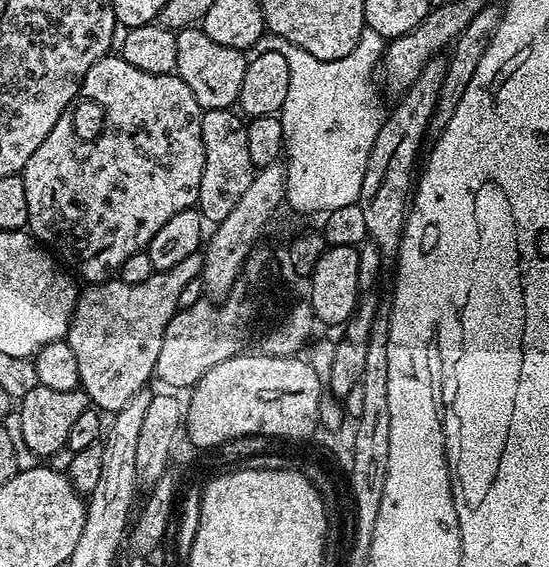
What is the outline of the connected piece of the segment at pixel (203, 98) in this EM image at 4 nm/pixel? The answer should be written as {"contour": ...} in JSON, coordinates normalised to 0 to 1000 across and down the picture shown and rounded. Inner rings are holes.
{"contour":[[[364,48],[328,51],[322,60],[321,132],[335,146],[342,146],[350,168],[357,168],[357,182],[364,182],[370,196],[432,187],[437,146],[444,146],[450,95],[437,86],[401,83],[401,76],[386,76],[386,69],[379,69],[379,62]]]}

